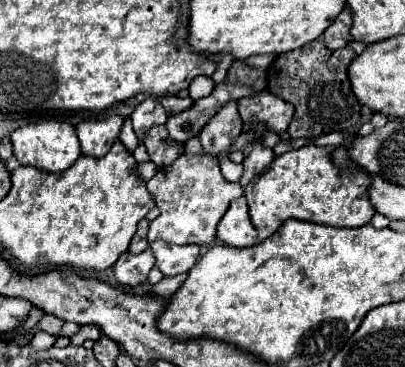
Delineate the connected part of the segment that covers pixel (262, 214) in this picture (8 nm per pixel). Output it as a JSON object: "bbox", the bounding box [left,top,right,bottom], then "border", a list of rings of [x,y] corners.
{"bbox":[219,146,375,240],"border":[[[303,146],[299,150],[291,150],[281,156],[275,156],[271,166],[255,180],[251,180],[251,184],[247,184],[245,188],[247,202],[243,196],[231,202],[219,226],[225,228],[227,234],[231,234],[237,228],[245,228],[253,224],[257,230],[257,238],[265,240],[287,218],[297,218],[297,220],[307,220],[307,222],[337,226],[337,228],[359,228],[369,224],[375,214],[375,206],[367,198],[369,176],[361,174],[363,180],[359,182],[359,174],[341,172],[337,166],[333,166],[327,152],[329,152],[327,148]]]}

